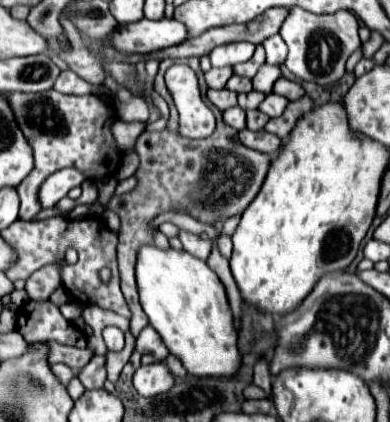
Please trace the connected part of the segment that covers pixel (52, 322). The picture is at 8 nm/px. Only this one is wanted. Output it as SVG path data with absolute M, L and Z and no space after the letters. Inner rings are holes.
M50 300L44 302L26 302L18 310L16 318L18 332L24 336L26 342L36 342L36 340L50 340L50 342L60 342L68 346L86 346L86 334L78 330L76 324L68 322L56 304Z

